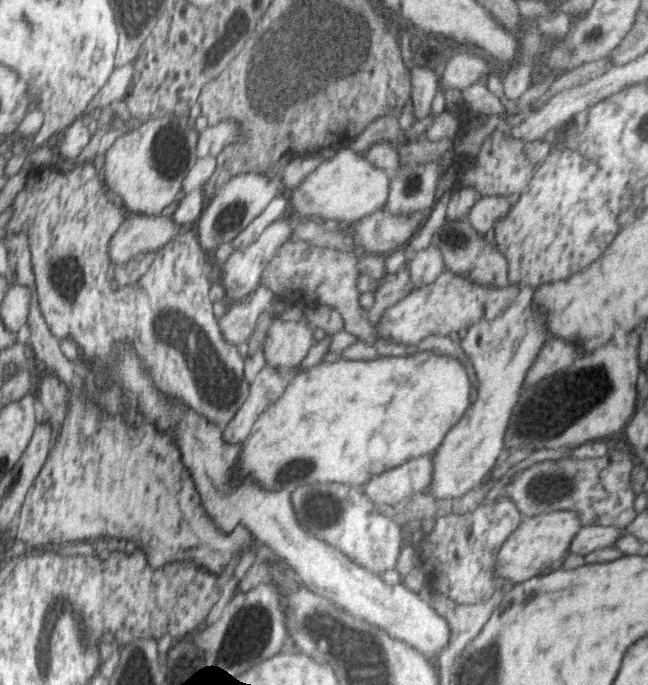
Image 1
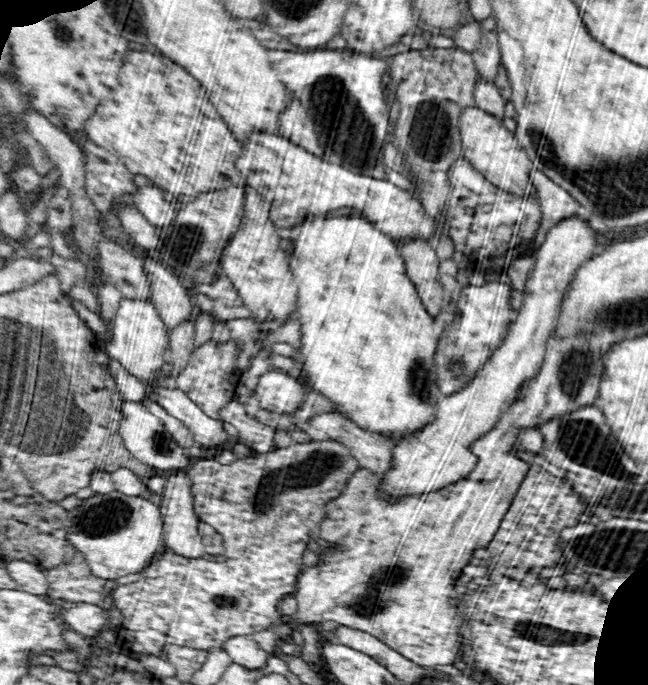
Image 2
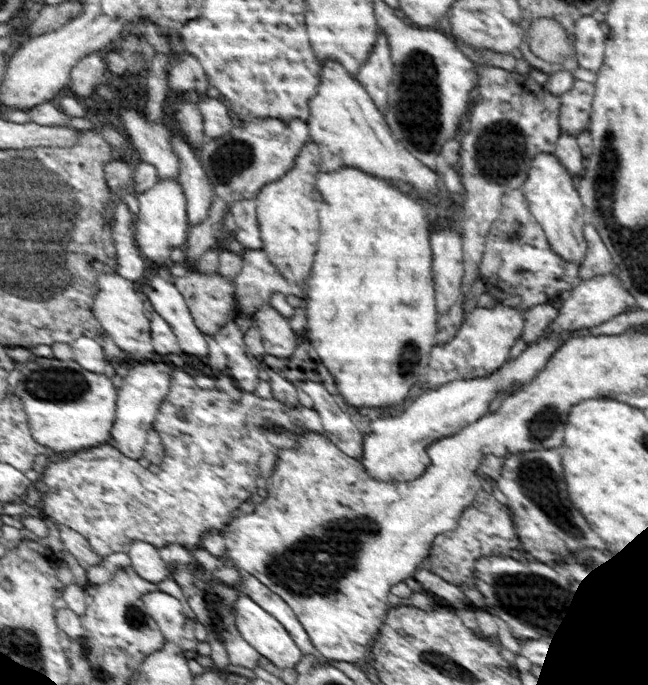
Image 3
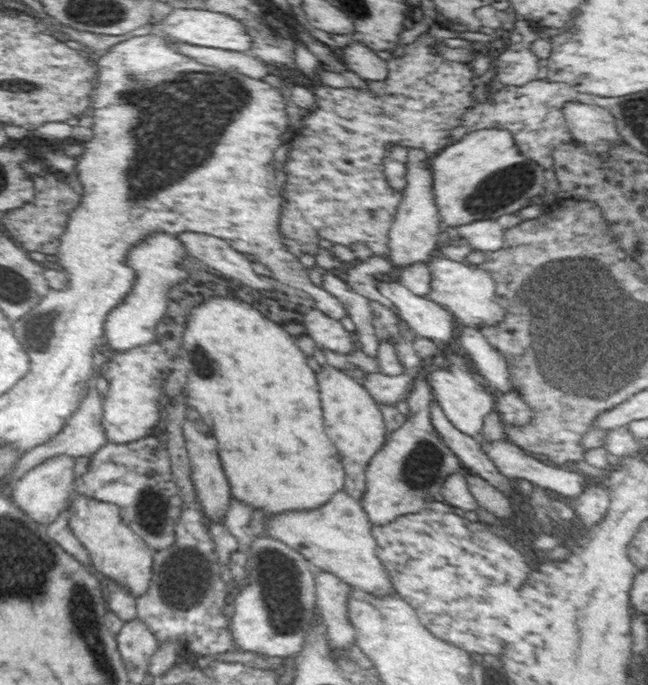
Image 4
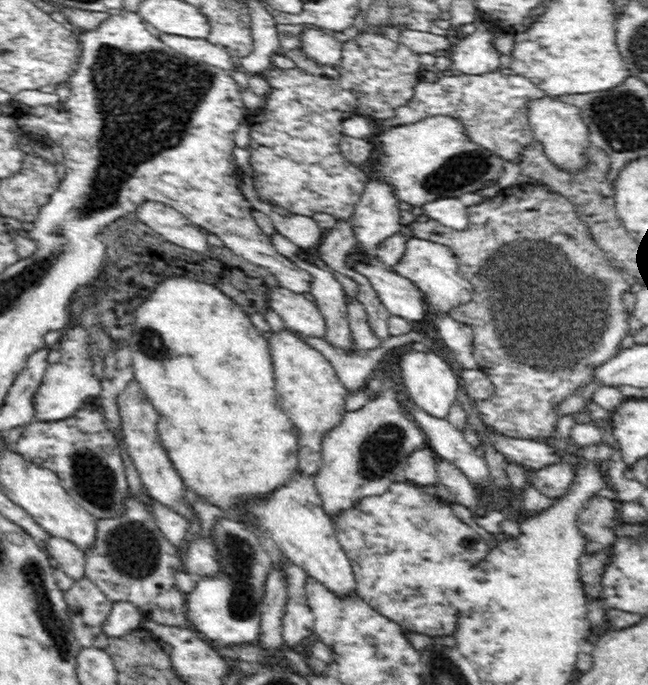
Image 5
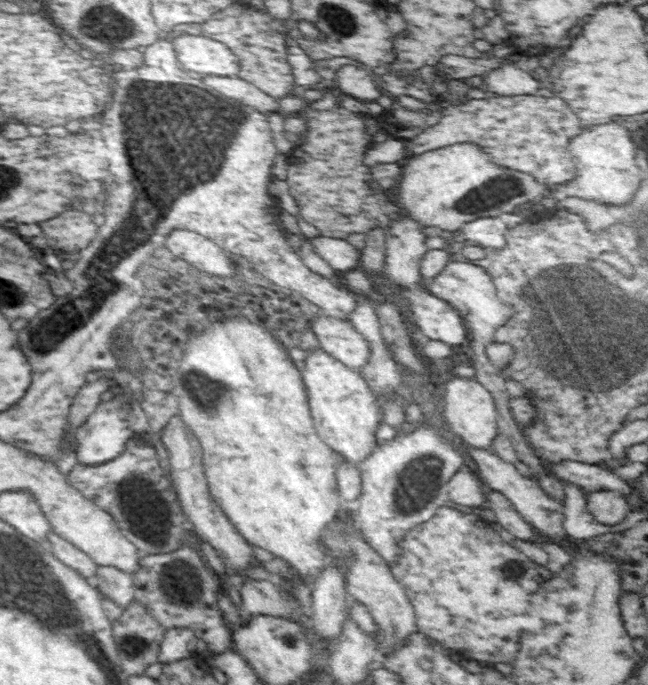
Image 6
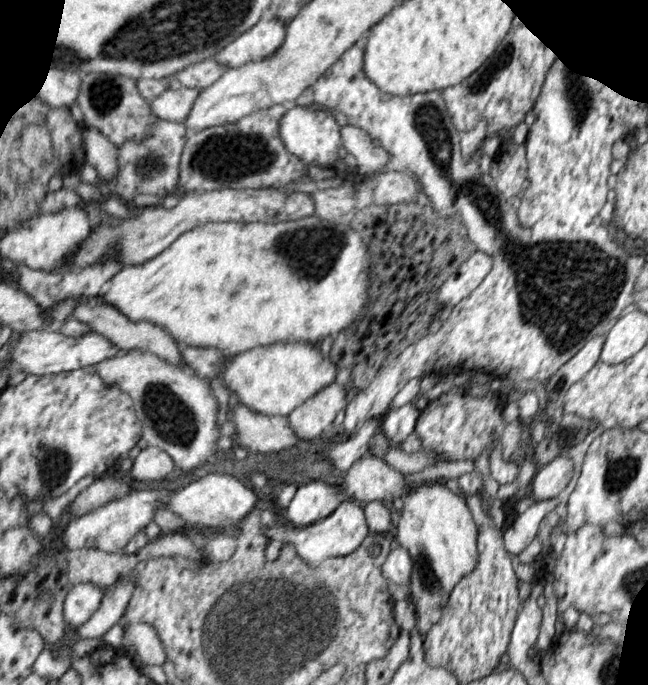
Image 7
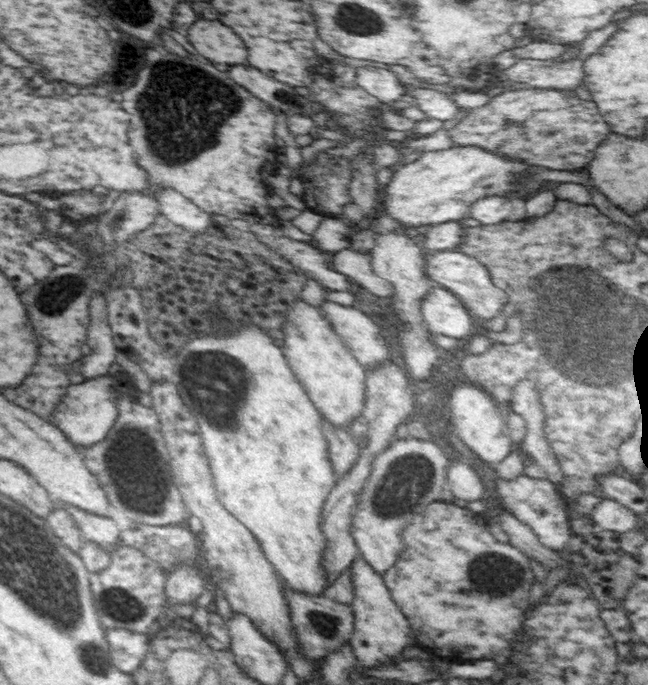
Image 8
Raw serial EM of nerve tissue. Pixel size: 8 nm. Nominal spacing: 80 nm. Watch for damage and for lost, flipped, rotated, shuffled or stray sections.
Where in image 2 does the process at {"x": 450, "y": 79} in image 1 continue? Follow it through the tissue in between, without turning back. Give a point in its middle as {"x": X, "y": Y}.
{"x": 12, "y": 220}

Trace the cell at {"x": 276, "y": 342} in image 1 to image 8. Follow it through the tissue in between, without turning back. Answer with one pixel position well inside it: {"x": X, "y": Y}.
{"x": 364, "y": 339}

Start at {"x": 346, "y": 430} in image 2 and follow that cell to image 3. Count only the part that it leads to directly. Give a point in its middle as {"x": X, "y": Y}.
{"x": 346, "y": 435}

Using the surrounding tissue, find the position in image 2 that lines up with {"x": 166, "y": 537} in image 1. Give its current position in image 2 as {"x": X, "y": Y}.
{"x": 470, "y": 520}

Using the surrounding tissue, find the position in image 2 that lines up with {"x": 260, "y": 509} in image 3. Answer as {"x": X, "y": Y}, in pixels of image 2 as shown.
{"x": 319, "y": 554}

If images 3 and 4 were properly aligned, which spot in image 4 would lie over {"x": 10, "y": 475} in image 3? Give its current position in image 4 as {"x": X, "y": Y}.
{"x": 517, "y": 75}

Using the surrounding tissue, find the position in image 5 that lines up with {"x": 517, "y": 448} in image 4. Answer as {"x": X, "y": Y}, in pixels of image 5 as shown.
{"x": 483, "y": 420}

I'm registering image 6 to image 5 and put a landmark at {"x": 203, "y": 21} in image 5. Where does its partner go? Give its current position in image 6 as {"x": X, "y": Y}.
{"x": 236, "y": 56}

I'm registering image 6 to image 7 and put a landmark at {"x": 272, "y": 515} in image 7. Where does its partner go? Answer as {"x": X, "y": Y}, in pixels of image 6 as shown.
{"x": 464, "y": 362}

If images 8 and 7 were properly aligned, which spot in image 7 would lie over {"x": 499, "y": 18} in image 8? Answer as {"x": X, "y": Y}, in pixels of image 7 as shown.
{"x": 586, "y": 606}

